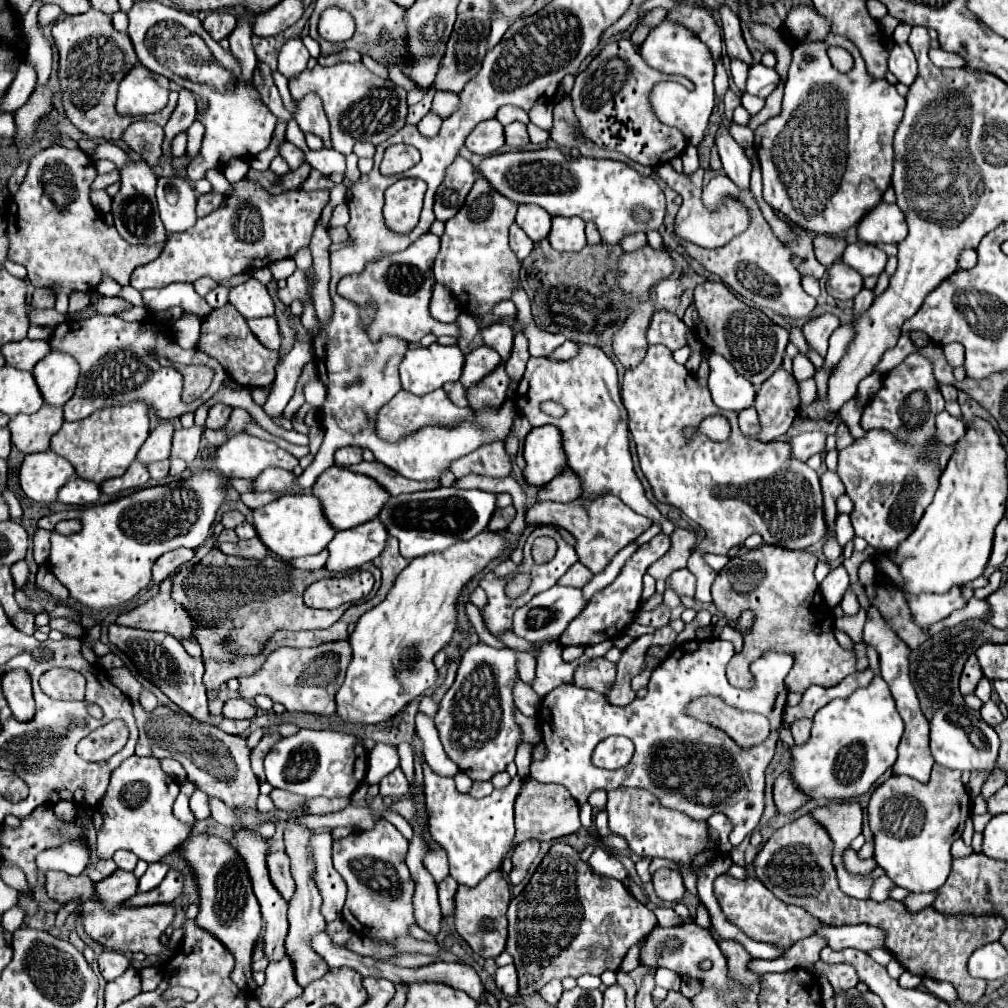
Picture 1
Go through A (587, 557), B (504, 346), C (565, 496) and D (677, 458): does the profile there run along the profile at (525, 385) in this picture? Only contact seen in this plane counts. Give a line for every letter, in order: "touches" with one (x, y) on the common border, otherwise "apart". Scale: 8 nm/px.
A: touches (622, 501)
B: apart
C: touches (579, 479)
D: touches (627, 420)

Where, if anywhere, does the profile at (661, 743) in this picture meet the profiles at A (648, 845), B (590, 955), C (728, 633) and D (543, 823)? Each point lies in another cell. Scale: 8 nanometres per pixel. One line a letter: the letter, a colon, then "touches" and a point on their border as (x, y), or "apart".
A: touches (659, 801)
B: apart
C: touches (727, 640)
D: touches (567, 790)

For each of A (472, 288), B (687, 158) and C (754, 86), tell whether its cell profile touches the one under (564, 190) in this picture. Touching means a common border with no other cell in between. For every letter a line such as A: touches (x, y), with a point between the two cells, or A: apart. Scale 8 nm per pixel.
A: touches (497, 190)
B: apart
C: apart

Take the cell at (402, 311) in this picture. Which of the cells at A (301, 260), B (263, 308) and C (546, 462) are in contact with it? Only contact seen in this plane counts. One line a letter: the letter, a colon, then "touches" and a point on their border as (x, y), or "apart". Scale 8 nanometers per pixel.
A: apart
B: apart
C: apart

